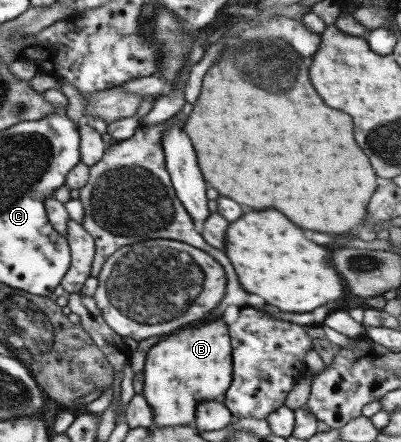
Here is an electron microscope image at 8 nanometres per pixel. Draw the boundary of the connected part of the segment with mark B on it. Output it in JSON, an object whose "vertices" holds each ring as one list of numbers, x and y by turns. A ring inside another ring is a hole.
{"vertices":[[221,319,186,324,153,344,146,351,144,360,141,394,153,410,153,426,188,426,194,421,195,406,201,400,221,400,231,383,228,327]]}

